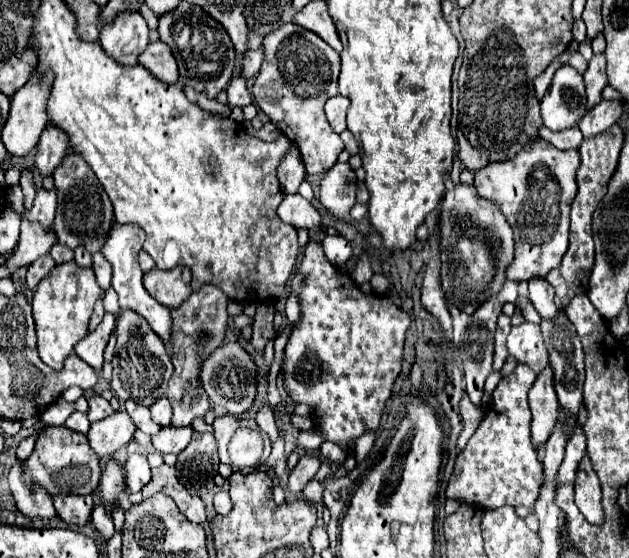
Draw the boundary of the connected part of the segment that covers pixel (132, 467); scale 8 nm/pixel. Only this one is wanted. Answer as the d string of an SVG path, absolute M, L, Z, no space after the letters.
M130 454L124 462L124 474L126 474L126 490L128 492L140 492L144 484L150 480L150 466L142 454Z

